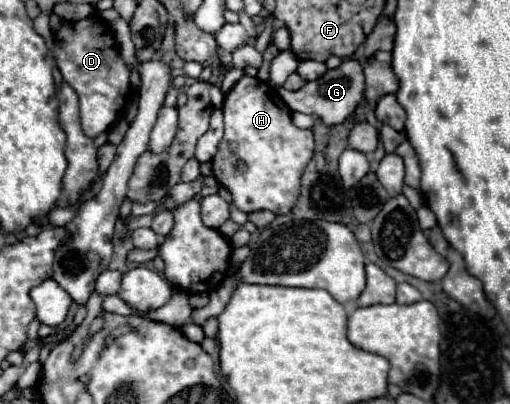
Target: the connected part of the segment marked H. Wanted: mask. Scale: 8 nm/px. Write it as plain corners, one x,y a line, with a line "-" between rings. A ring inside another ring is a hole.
247,74
225,96
223,114
225,114
225,136
219,144
219,150
217,150
215,158
211,160
213,174
215,174
217,182
221,182
231,192
233,204
245,214
259,212
259,210
269,210
277,216
287,214
291,210
291,206
295,204
295,198
299,194
301,174
303,174
307,162
313,156
313,132
293,126
291,110
279,98
277,90
271,88
267,82
263,82
259,78
251,78
-
231,144
235,144
237,150
231,150
-
237,158
247,164
247,172
235,170

